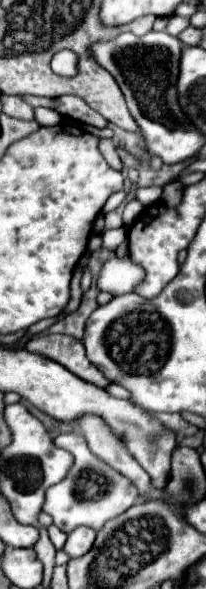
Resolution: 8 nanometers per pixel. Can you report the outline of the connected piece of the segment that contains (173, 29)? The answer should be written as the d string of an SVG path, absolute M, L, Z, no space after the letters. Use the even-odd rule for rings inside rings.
M172 16L170 20L168 20L168 26L166 26L166 32L170 34L170 36L176 36L176 34L180 34L184 28L188 28L188 18L180 18L180 16Z

